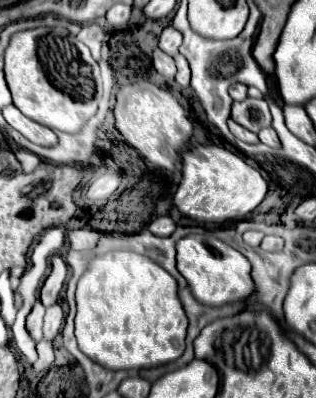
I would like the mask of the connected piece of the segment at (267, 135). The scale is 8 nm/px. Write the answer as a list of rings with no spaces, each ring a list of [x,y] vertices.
[[[273,128],[261,130],[261,132],[259,132],[259,140],[261,140],[263,144],[271,146],[271,148],[281,148],[281,142],[279,142],[279,138],[277,138],[277,134],[275,134]]]

